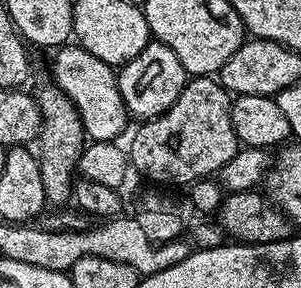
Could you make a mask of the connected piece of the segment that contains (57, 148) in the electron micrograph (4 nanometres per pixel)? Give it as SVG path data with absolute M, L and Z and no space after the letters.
M48 85L48 90L43 90L37 94L39 111L43 116L43 127L39 130L37 139L38 145L43 145L43 154L39 158L41 168L41 184L45 184L45 196L48 200L56 202L56 207L63 208L72 201L73 198L73 177L76 173L79 157L85 145L85 135L83 125L79 119L77 108L63 90L58 86Z

